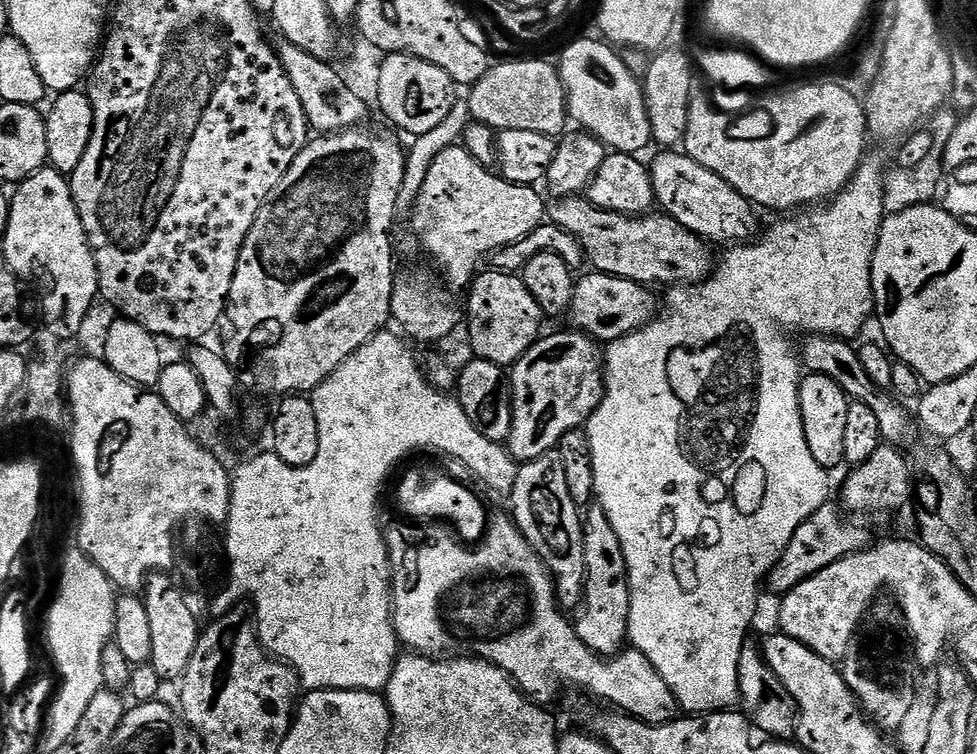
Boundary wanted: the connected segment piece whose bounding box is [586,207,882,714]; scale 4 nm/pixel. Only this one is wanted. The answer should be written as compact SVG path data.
M825 207L821 211L821 216L812 216L809 220L788 220L785 224L780 224L761 244L757 242L749 243L747 246L736 246L724 256L724 261L715 265L712 275L699 286L676 286L671 289L672 292L668 297L663 297L662 311L658 318L653 319L651 324L644 325L639 332L632 332L629 336L623 336L617 340L611 341L607 345L604 352L604 397L598 406L598 410L594 410L592 417L588 419L586 431L588 441L590 442L590 454L594 462L594 497L595 503L606 514L606 518L610 522L610 526L614 526L614 534L618 534L618 542L622 542L622 554L626 554L626 566L628 567L628 585L632 587L630 590L630 618L628 619L628 639L631 647L643 654L658 670L658 674L662 674L662 678L666 678L666 684L670 686L670 690L674 694L677 705L685 713L703 714L706 712L722 712L732 710L737 707L740 700L740 687L738 686L738 658L742 654L744 645L749 639L748 627L752 624L752 619L756 616L756 599L760 596L760 584L765 583L766 577L771 572L772 567L780 561L782 554L786 550L786 546L790 546L790 542L794 538L794 534L798 530L798 526L802 526L816 513L823 504L829 503L828 496L828 476L829 469L822 467L814 458L814 454L810 454L808 443L806 442L806 434L802 426L802 414L800 413L800 381L802 379L802 368L792 356L788 356L788 340L780 333L780 324L793 324L796 328L808 332L809 337L826 336L829 338L852 338L852 335L867 322L868 316L874 312L874 297L872 295L872 255L876 249L876 237L880 235L881 217L874 216L872 212L868 212L868 216L856 216L856 212L831 212Z

